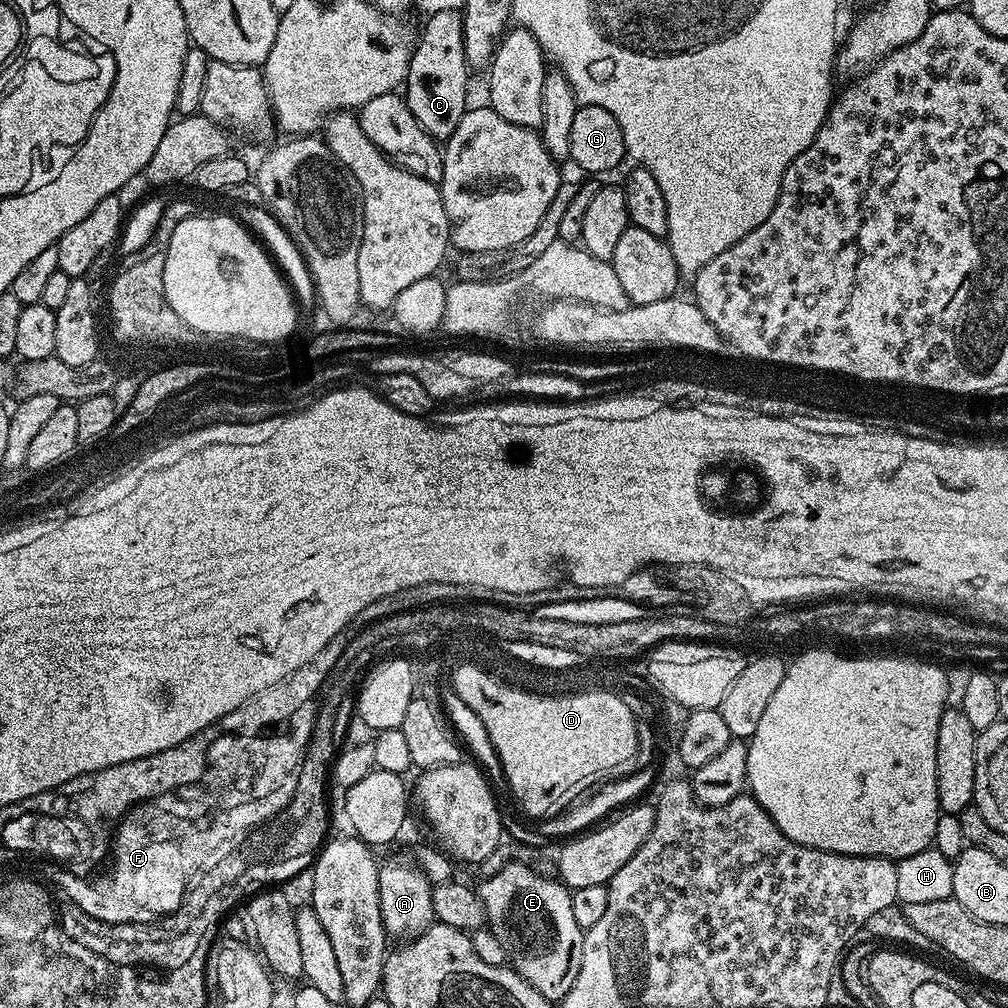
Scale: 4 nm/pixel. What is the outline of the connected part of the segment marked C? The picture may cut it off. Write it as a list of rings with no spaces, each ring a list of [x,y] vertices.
[[[444,8],[436,12],[424,24],[424,33],[419,33],[412,49],[408,78],[402,85],[402,95],[410,106],[410,114],[418,118],[418,126],[426,130],[437,142],[447,142],[450,134],[458,130],[464,113],[469,107],[468,75],[464,45],[464,18],[459,11]]]

